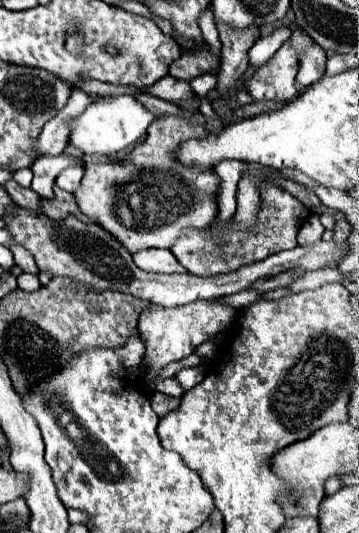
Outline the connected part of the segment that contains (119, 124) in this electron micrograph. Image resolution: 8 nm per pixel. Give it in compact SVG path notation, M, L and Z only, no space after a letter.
M135 96L99 98L73 124L71 144L81 148L85 154L115 154L121 148L129 148L137 144L147 134L147 128L153 120L155 120L155 114L147 110Z

